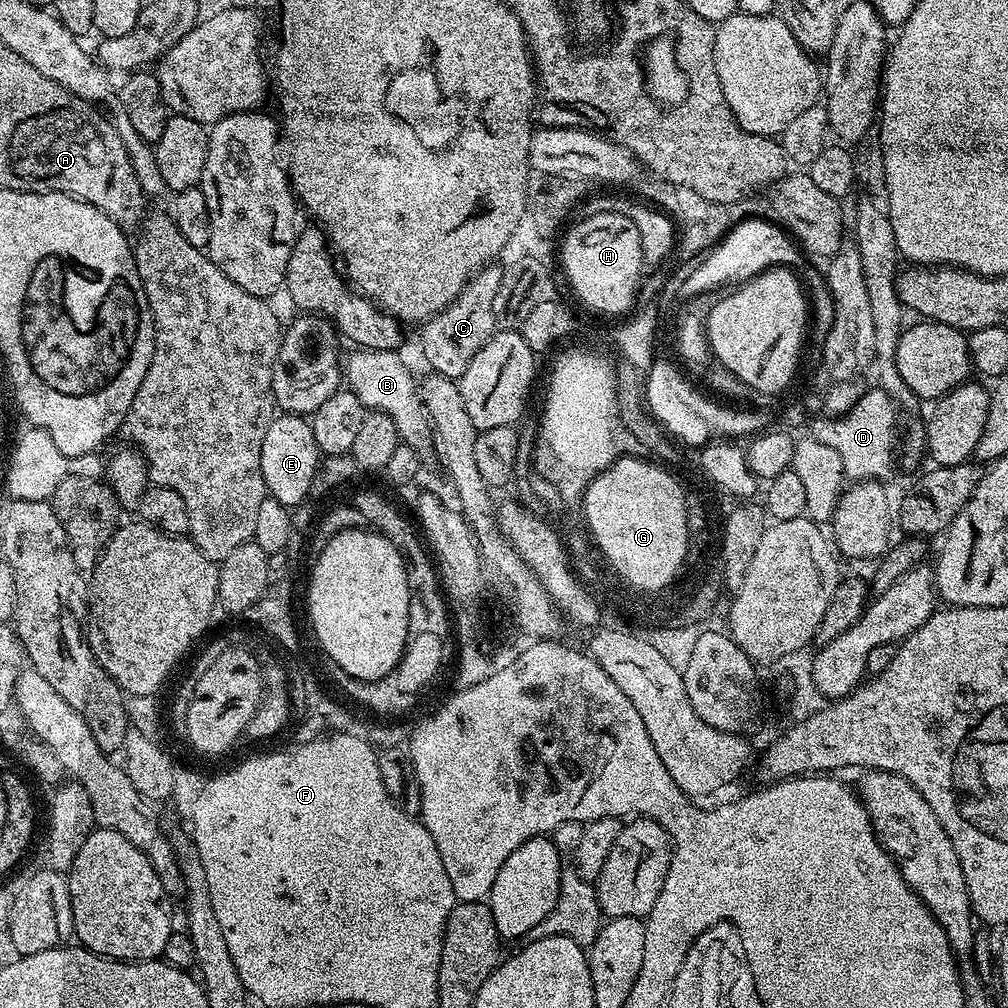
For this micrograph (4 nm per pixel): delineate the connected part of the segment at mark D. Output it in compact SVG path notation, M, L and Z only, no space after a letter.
M875 386L869 388L869 392L855 397L856 405L845 416L840 416L837 420L813 419L807 432L811 439L822 442L825 446L831 446L838 453L838 458L842 458L844 475L852 482L887 481L892 467L898 464L897 401L886 395L881 388Z

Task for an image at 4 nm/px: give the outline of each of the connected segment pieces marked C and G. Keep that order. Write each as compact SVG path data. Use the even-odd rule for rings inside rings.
M496 262L489 264L487 268L481 270L477 276L473 276L468 281L468 285L461 290L458 298L454 298L454 302L450 302L450 306L443 308L438 315L423 321L422 327L419 329L419 331L421 330L420 348L424 351L425 362L432 367L431 371L435 375L459 381L466 366L470 366L470 362L474 362L474 354L478 354L478 350L482 350L482 346L486 346L488 339L496 335L498 317L494 310L494 298L498 298L498 286L504 277L504 268L498 265L499 263Z
M625 458L612 464L584 492L584 519L599 555L627 576L629 582L645 589L657 588L683 557L683 505L678 498L677 477L670 476L659 463L647 464L644 458Z

